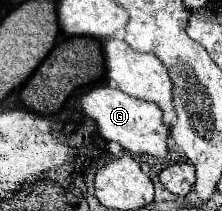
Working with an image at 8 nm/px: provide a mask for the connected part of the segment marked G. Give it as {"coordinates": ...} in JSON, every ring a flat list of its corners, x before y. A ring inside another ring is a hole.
{"coordinates":[[94,86,94,88,90,88,90,92,82,94,80,106,86,116,96,120,98,130,106,140,122,144,128,152,148,154,148,156,156,156,156,158,166,158,170,154,168,144,166,144,166,140,170,136,170,126,166,126,162,122,162,112,156,104,132,98,110,86]]}

